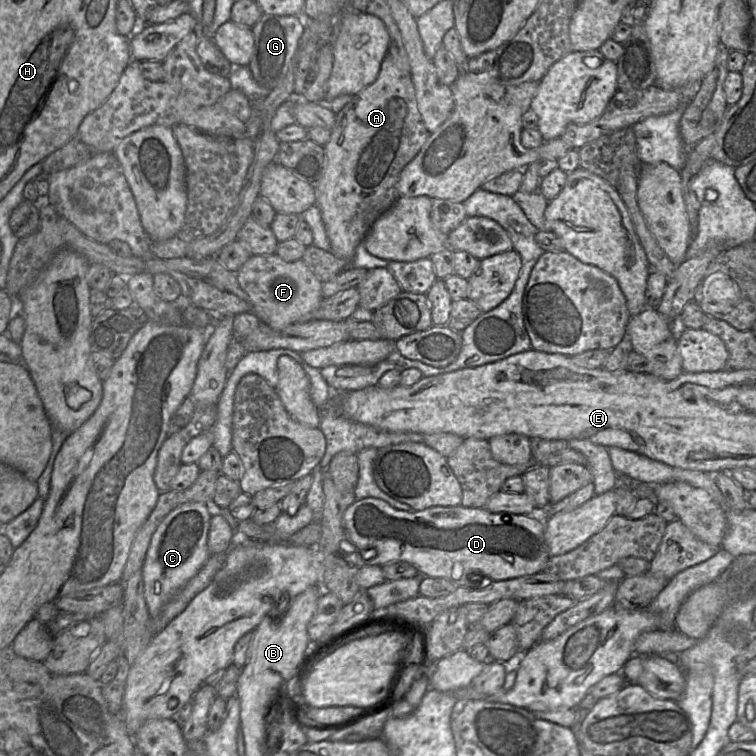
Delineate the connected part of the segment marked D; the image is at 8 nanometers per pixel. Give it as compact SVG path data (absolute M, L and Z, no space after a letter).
M368 497L356 500L346 509L343 523L347 540L355 545L355 552L344 555L344 559L350 565L360 569L368 565L382 567L404 561L413 565L421 576L446 579L456 588L487 585L493 581L543 572L551 558L544 537L545 524L538 514L492 513L485 508L468 508L461 505L436 506L421 511L405 512L391 507L381 499Z

